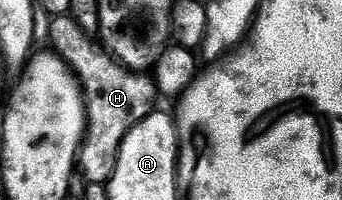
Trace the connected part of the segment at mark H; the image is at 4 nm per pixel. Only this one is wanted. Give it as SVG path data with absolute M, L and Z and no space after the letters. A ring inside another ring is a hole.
M57 16L49 26L49 42L52 53L57 54L77 75L77 81L85 95L85 136L81 139L79 151L79 170L85 173L86 183L108 183L115 172L119 160L121 145L131 128L138 126L148 114L154 113L156 102L159 102L157 83L148 73L134 72L128 66L121 65L108 50L102 48L92 37L85 34L83 28L72 16Z

